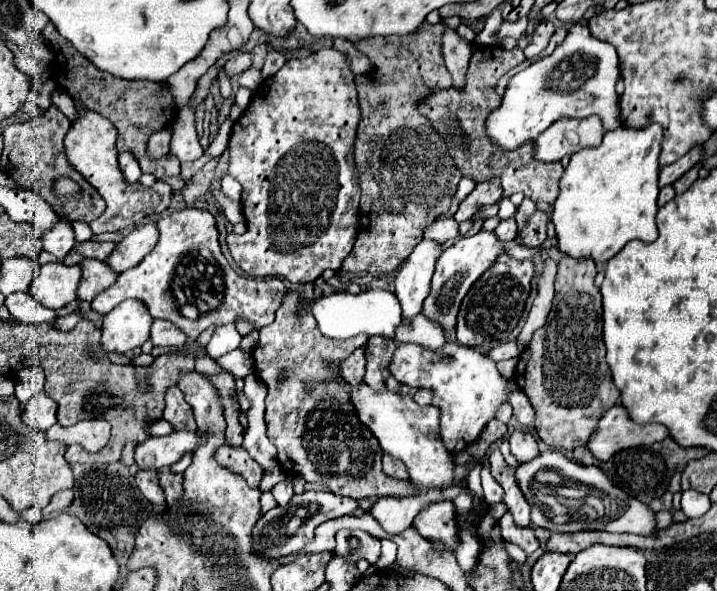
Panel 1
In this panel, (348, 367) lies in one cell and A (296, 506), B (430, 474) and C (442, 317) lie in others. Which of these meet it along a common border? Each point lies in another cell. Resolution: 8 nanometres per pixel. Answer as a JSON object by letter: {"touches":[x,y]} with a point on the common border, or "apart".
{"A":"apart","B":{"touches":[354,383]},"C":"apart"}

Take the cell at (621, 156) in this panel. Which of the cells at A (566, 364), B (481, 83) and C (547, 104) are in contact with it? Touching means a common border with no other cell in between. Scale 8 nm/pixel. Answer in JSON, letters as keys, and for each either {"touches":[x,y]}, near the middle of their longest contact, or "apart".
{"A":{"touches":[581,259]},"B":{"touches":[558,186]},"C":{"touches":[613,129]}}

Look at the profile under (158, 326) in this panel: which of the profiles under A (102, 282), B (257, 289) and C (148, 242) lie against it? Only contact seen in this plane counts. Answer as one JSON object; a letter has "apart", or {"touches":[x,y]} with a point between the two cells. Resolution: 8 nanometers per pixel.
{"A":"apart","B":{"touches":[175,326]},"C":"apart"}

